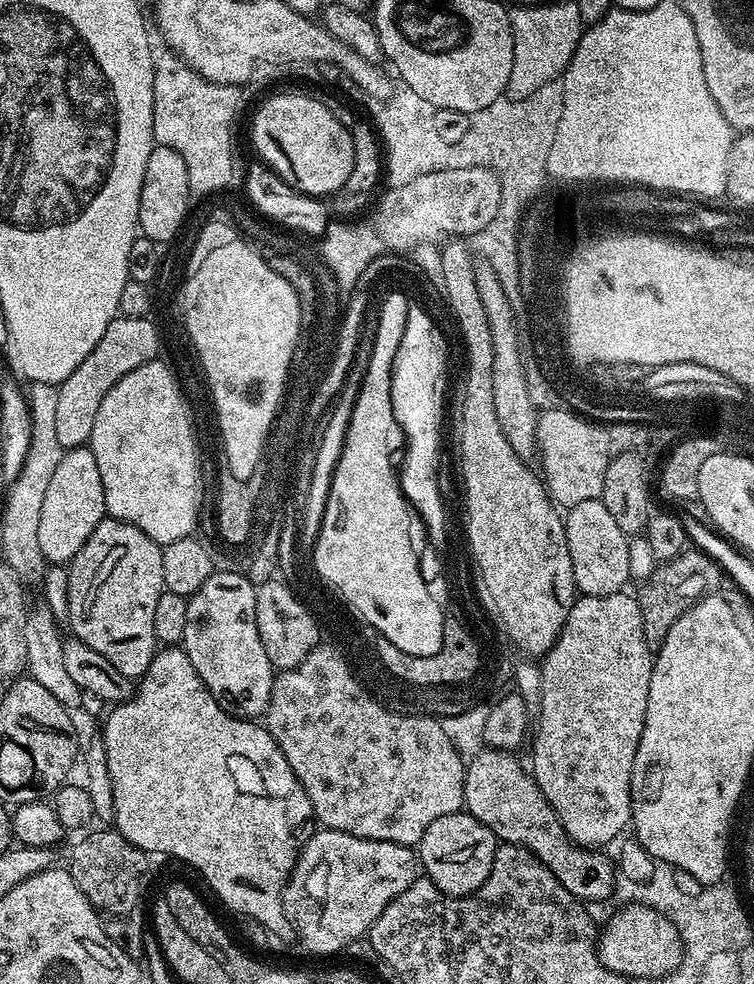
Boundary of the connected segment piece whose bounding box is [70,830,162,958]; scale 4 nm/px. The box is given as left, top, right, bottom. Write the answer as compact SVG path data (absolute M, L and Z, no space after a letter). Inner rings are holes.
M92 832L84 836L72 848L70 871L78 890L86 894L92 908L102 922L102 930L127 956L140 958L144 952L144 928L146 932L146 908L144 899L148 887L162 863L159 855L143 852L134 846L121 832Z

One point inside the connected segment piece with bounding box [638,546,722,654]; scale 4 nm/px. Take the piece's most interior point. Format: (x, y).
(675, 585)

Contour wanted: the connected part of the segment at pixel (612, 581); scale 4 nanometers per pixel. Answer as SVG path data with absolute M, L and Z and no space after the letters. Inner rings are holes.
M600 498L585 500L567 509L564 516L567 549L570 550L571 572L577 591L583 596L604 597L623 591L629 574L629 537L611 517Z

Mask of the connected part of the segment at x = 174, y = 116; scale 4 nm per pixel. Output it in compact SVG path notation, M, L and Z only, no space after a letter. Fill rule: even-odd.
M175 52L157 55L154 66L154 138L156 144L178 150L190 174L190 190L197 196L223 193L221 184L229 181L232 156L228 156L228 128L232 112L242 112L241 89L234 84L219 84L202 78Z

